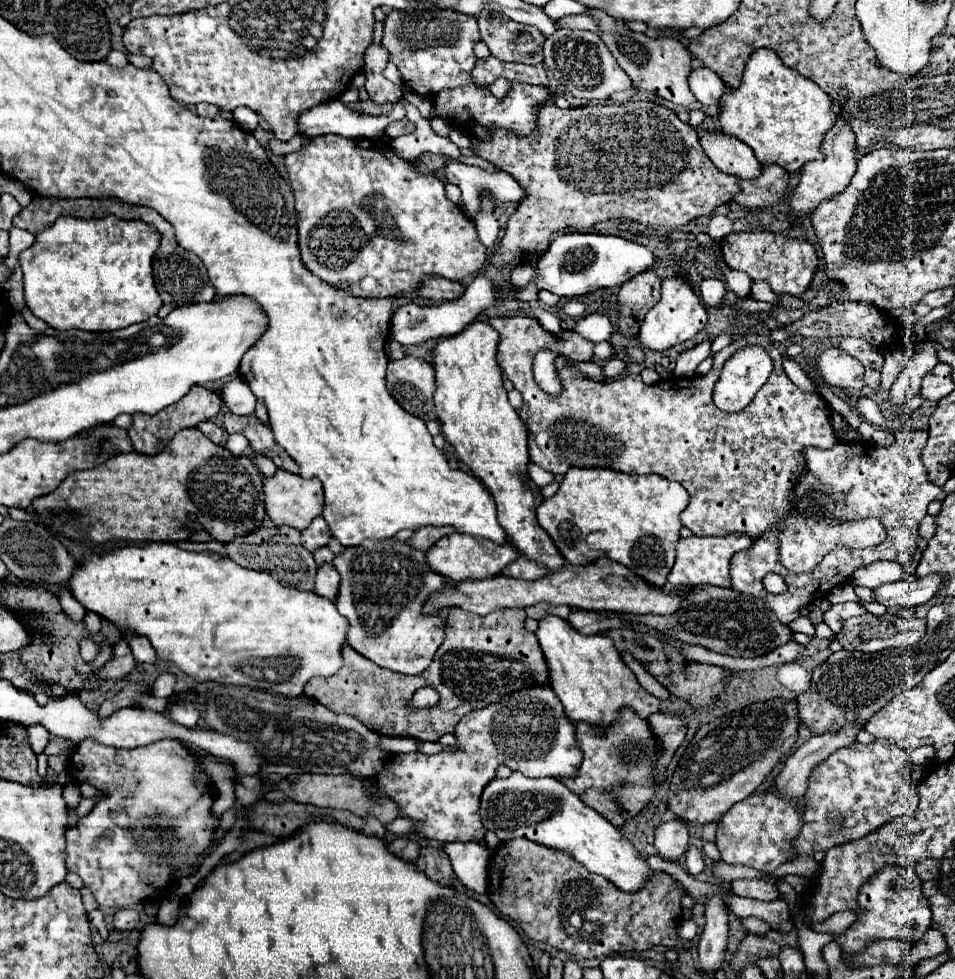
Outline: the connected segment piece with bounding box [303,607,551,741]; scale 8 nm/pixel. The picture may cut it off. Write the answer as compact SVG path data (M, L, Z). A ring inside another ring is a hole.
M451 607L449 615L447 615L447 637L443 641L443 645L439 647L439 651L435 653L435 661L429 665L427 673L415 675L415 677L407 677L389 669L381 669L379 665L375 665L373 661L369 661L367 657L359 655L353 647L343 645L343 667L331 675L331 677L313 677L307 685L305 685L305 695L311 699L321 701L323 705L327 705L329 709L335 709L335 713L351 713L355 717L359 717L361 721L365 721L365 725L371 725L375 731L387 735L387 737L415 737L419 741L439 741L441 735L445 733L453 733L457 723L461 721L463 715L467 715L471 709L479 709L485 705L495 703L499 697L509 695L513 691L525 689L525 687L549 687L549 669L547 669L547 661L545 655L541 651L539 641L535 641L535 635L525 631L523 621L525 621L525 611L523 609L497 609L485 617L463 611L461 607ZM415 683L425 683L431 685L439 691L441 701L437 707L433 709L421 709L421 711L407 711L405 703L411 699L411 695L415 693Z

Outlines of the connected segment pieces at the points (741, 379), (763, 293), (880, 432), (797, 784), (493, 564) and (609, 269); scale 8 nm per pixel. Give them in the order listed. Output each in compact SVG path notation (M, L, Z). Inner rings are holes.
M745 347L735 353L723 367L721 377L715 385L715 405L721 411L735 413L745 409L755 393L763 387L773 361L761 347Z
M764 281L753 282L751 296L758 301L773 303L776 301L776 294Z
M879 429L873 433L873 439L871 439L873 445L879 445L879 447L885 447L885 445L891 445L893 443L893 431L889 429Z
M849 723L841 727L835 733L823 733L813 735L807 739L787 761L783 771L775 777L775 789L791 799L791 797L803 797L807 791L809 775L811 771L821 765L831 753L835 753L841 747L853 745L857 733L863 729L859 723Z
M451 533L441 537L429 551L427 551L427 561L431 565L431 569L435 569L435 573L443 573L445 577L449 577L451 581L459 583L459 581L467 581L467 579L489 579L501 573L501 569L515 561L519 557L519 551L507 541L503 545L495 545L489 539L483 537L475 537L475 535L467 535L467 533Z
M567 233L557 237L549 249L537 259L539 269L539 281L535 285L529 285L525 289L517 289L509 283L505 289L517 299L527 301L533 309L537 307L537 291L547 289L559 297L577 297L585 295L603 287L615 287L623 285L627 279L641 273L645 267L651 267L655 263L655 255L633 241L627 241L623 237L615 235L599 235L599 233Z

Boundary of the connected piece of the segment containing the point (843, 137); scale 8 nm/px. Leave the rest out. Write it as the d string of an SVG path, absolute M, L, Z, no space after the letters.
M839 87L839 91L835 93L835 125L827 131L823 145L821 145L821 153L825 157L823 157L823 161L809 161L809 163L803 165L801 181L795 187L793 197L789 199L797 217L811 213L815 209L815 205L819 205L819 201L825 201L827 197L841 193L855 175L855 169L857 169L857 139L855 139L855 133L851 129L851 121L847 117L847 109L845 109L847 101L849 101L847 89Z

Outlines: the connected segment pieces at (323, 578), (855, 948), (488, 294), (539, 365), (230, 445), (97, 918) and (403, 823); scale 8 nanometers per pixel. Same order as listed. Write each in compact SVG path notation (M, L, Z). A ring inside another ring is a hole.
M331 563L319 565L317 575L315 575L315 593L335 601L337 587L339 587L339 573L335 571L335 567Z
M885 865L869 881L863 883L863 887L859 889L855 915L855 923L841 935L835 935L843 957L863 953L869 943L881 939L905 939L913 945L931 929L931 909L921 893L921 879L917 877L917 873L901 865Z
M475 275L475 279L467 285L463 297L453 301L451 305L435 305L435 307L421 307L417 303L407 303L399 307L391 319L391 337L401 345L415 345L429 339L449 337L459 333L467 323L471 323L481 311L493 307L497 303L497 289L487 275Z
M541 349L533 361L533 373L537 385L547 393L547 395L561 395L563 393L563 383L557 377L555 369L555 359L559 355L557 351Z
M239 433L229 435L229 437L225 439L225 449L227 449L227 451L231 451L231 453L235 453L235 455L245 453L245 451L247 451L247 447L249 447L247 437L243 437L243 435L239 435Z
M99 909L93 910L88 913L88 918L90 924L98 930L103 942L105 943L109 937L109 932L107 931L107 926L102 912Z
M397 817L393 823L387 825L387 831L391 833L403 833L403 835L409 835L413 829L413 821L409 817Z

